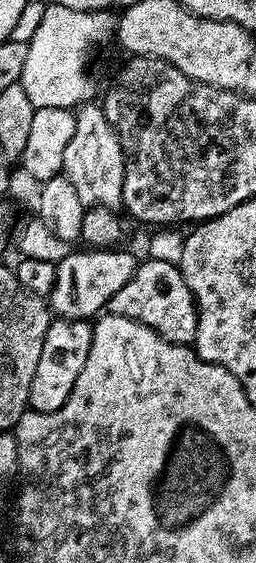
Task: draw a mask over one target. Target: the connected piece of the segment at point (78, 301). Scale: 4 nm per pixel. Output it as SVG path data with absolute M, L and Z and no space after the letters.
M122 249L80 250L70 250L67 257L56 263L54 289L48 295L47 302L54 316L89 321L100 316L108 308L111 297L115 297L115 293L119 293L119 289L131 281L139 259L129 251L121 251Z

